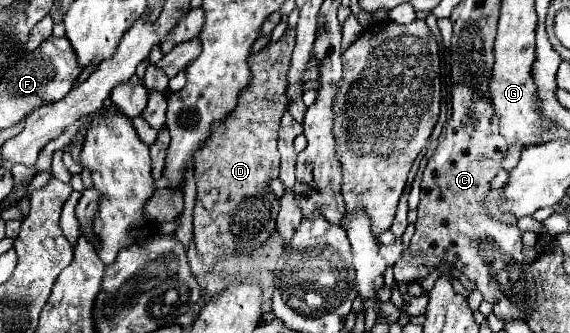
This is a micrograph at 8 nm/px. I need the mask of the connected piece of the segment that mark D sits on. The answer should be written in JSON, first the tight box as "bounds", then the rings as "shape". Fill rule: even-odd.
{"bounds":[193,29,295,273],"shape":[[[287,29],[279,41],[251,55],[251,85],[239,95],[239,105],[231,117],[215,125],[211,139],[195,153],[197,199],[193,227],[195,247],[203,259],[203,271],[207,273],[227,255],[249,255],[275,231],[279,201],[273,191],[265,187],[279,177],[277,129],[287,107],[287,71],[291,67],[293,47],[295,29]]]}

